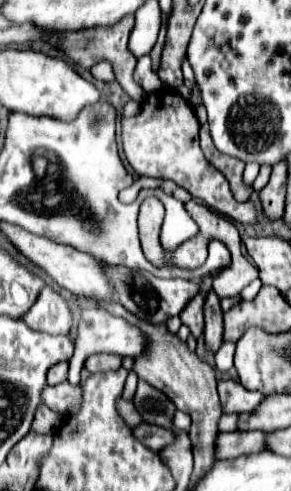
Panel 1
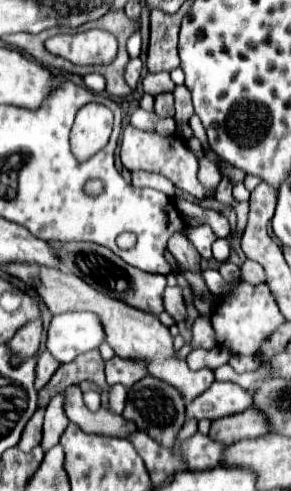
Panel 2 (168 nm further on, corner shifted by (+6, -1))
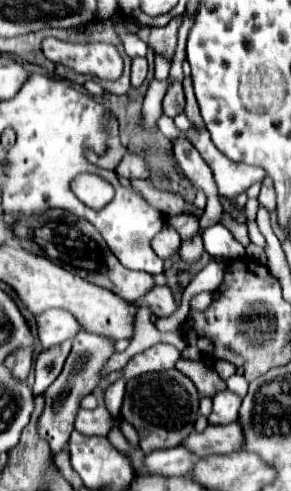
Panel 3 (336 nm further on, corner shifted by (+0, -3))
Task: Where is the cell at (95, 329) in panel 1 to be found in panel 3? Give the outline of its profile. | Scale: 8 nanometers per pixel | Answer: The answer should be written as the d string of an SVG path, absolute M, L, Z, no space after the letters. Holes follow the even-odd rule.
M47 310L37 316L37 330L39 330L39 340L45 350L55 348L63 344L63 340L73 340L77 332L81 332L79 320L71 316L71 312L63 310Z

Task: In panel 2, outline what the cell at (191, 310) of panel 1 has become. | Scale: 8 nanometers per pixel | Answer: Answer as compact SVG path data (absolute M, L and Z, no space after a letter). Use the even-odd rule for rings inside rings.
M167 286L165 294L163 294L163 302L165 302L165 312L169 312L175 322L185 320L187 308L185 308L185 302L183 302L179 286Z

